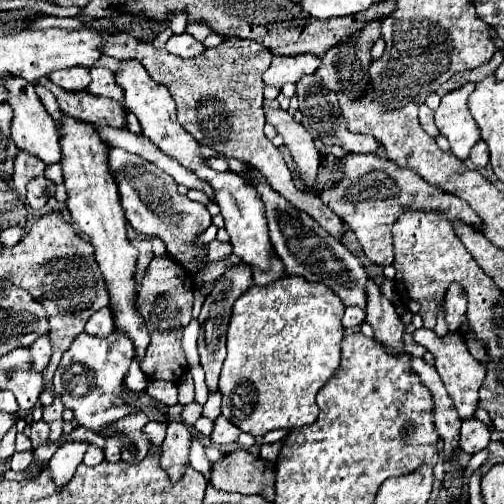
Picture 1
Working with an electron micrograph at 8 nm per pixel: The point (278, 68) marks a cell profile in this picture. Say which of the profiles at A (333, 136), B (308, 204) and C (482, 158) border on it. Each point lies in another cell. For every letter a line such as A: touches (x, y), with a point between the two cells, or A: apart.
A: touches (304, 76)
B: touches (265, 70)
C: apart

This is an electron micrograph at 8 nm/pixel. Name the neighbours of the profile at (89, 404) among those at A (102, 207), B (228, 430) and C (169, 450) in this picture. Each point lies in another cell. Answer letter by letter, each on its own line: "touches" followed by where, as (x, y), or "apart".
A: touches (129, 339)
B: apart
C: apart

